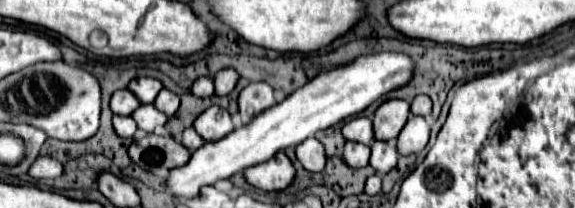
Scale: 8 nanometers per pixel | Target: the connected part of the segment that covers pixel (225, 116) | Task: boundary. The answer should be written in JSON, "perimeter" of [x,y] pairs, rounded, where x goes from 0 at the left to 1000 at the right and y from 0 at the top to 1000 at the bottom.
{"perimeter":[[[369,505],[351,553],[344,553],[344,572],[337,582],[337,620],[344,630],[344,649],[355,678],[372,688],[372,678],[383,678],[386,659],[393,659],[397,639],[403,639],[407,591],[403,591],[403,563],[393,524]]]}

